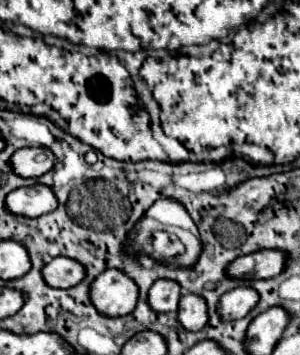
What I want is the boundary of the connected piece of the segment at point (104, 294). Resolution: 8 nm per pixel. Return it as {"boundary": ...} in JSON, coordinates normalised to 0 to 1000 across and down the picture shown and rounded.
{"boundary":[[[360,758],[307,792],[300,842],[320,876],[333,876],[347,893],[407,893],[447,876],[460,808],[407,763]]]}

